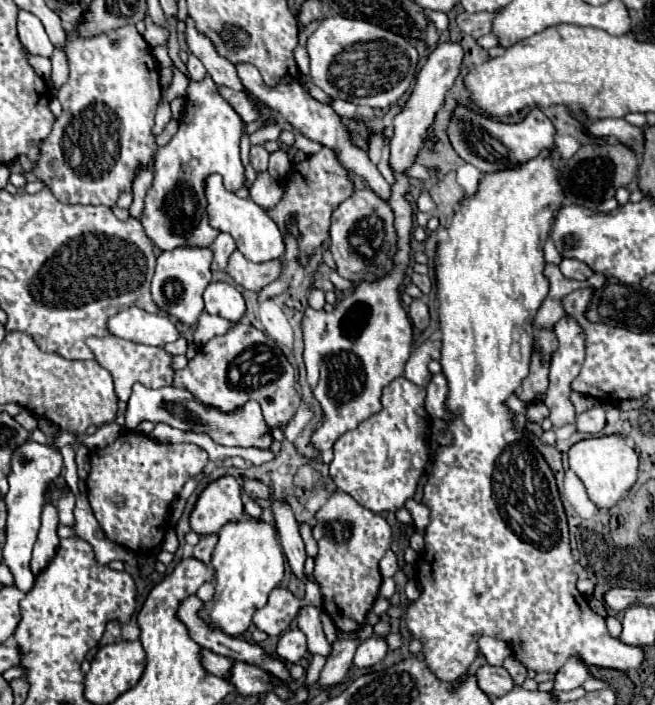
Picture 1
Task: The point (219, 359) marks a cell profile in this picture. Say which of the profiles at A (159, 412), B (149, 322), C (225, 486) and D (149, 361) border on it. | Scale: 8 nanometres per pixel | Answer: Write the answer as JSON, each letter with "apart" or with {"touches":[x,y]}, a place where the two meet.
{"A":{"touches":[223,410]},"B":"apart","C":"apart","D":{"touches":[173,377]}}

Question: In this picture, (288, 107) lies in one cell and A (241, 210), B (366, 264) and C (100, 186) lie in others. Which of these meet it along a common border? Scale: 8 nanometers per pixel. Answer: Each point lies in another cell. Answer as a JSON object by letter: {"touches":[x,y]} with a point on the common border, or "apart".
{"A":"apart","B":{"touches":[376,193]},"C":"apart"}

